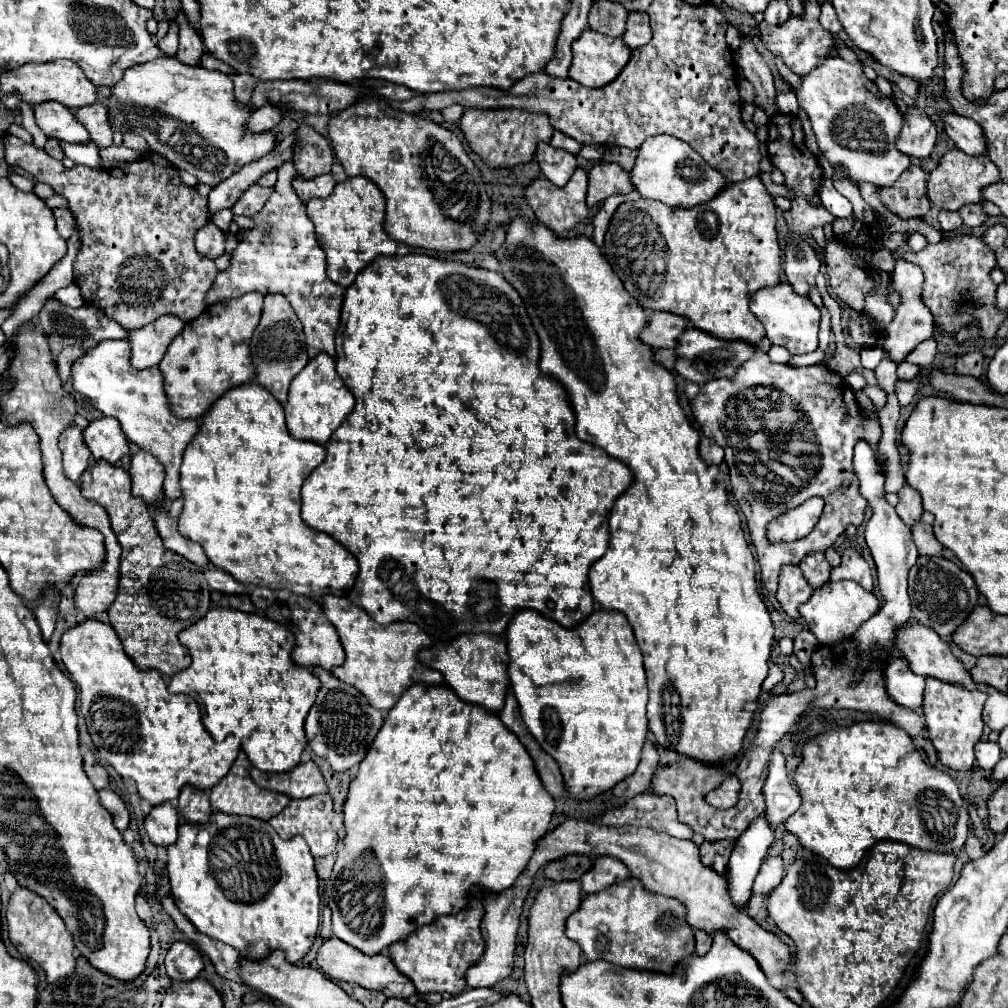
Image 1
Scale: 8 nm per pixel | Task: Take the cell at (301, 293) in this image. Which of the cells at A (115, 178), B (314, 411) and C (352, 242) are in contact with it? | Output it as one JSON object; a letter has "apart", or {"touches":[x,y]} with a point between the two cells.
{"A":{"touches":[209,290]},"B":{"touches":[321,352]},"C":{"touches":[321,249]}}

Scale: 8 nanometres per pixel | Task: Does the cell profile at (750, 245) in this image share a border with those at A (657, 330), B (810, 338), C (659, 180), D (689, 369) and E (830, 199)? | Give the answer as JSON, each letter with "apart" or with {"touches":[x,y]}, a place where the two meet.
{"A":{"touches":[672,313]},"B":{"touches":[753,312]},"C":{"touches":[682,205]},"D":{"touches":[722,338]},"E":"apart"}

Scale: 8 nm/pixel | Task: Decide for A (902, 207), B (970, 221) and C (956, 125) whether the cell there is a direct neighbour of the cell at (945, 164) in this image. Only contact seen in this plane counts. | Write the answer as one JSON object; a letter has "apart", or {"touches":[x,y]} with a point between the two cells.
{"A":{"touches":[926,190]},"B":{"touches":[968,204]},"C":{"touches":[968,153]}}

